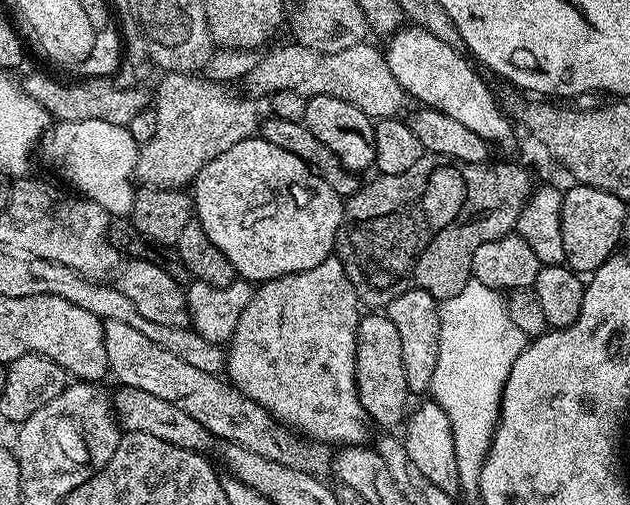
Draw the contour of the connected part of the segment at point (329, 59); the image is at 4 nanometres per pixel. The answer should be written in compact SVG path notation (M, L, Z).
M296 43L281 45L258 60L257 66L247 74L243 85L253 95L268 95L275 91L295 91L295 95L311 98L315 95L331 95L335 99L343 99L343 103L351 103L351 107L359 107L370 119L387 117L400 118L401 113L411 98L399 87L399 79L391 75L387 67L387 59L380 48L362 43L355 47L347 47L347 51L311 51L311 47L303 47Z

